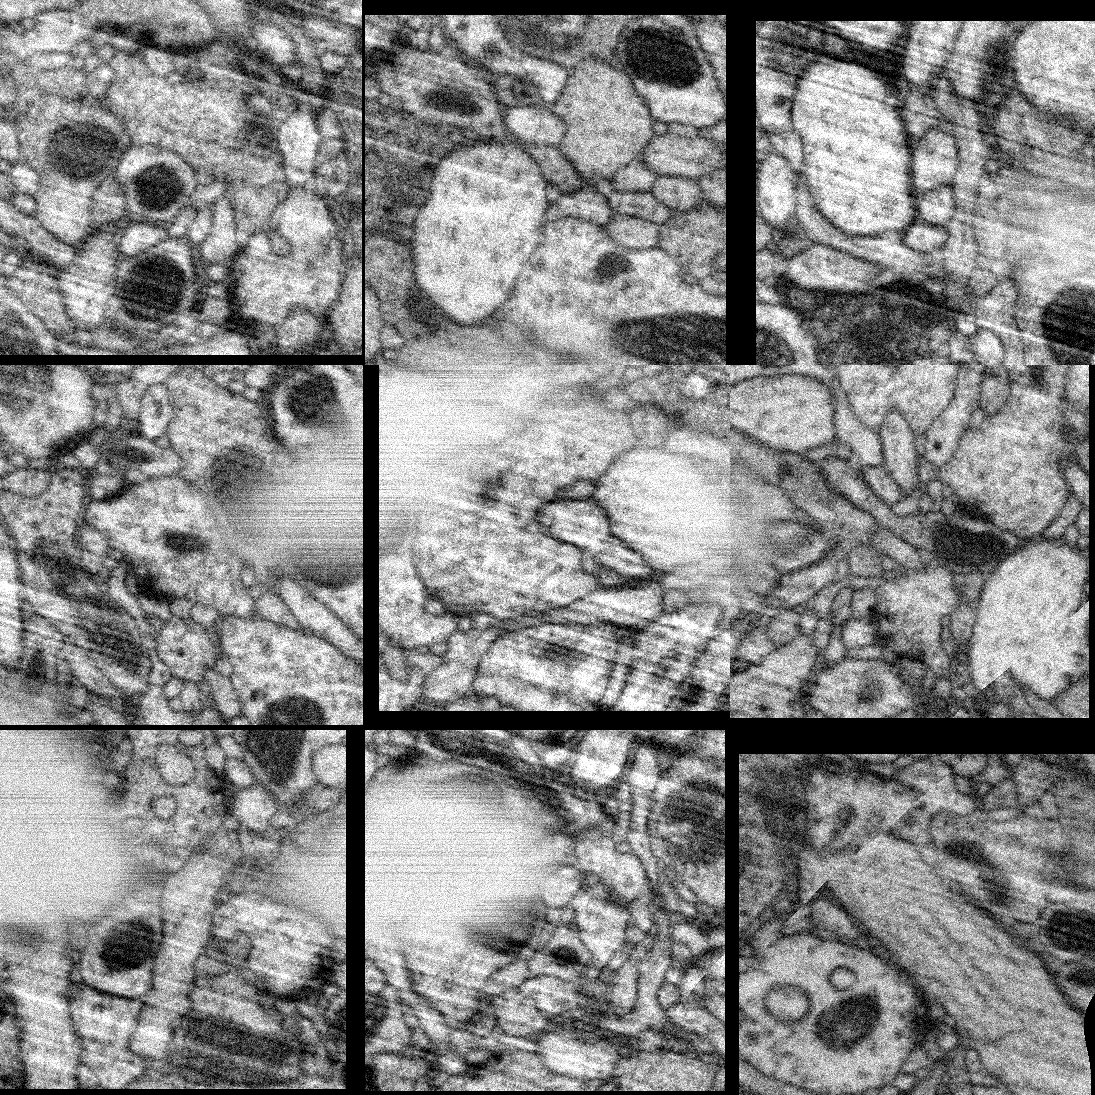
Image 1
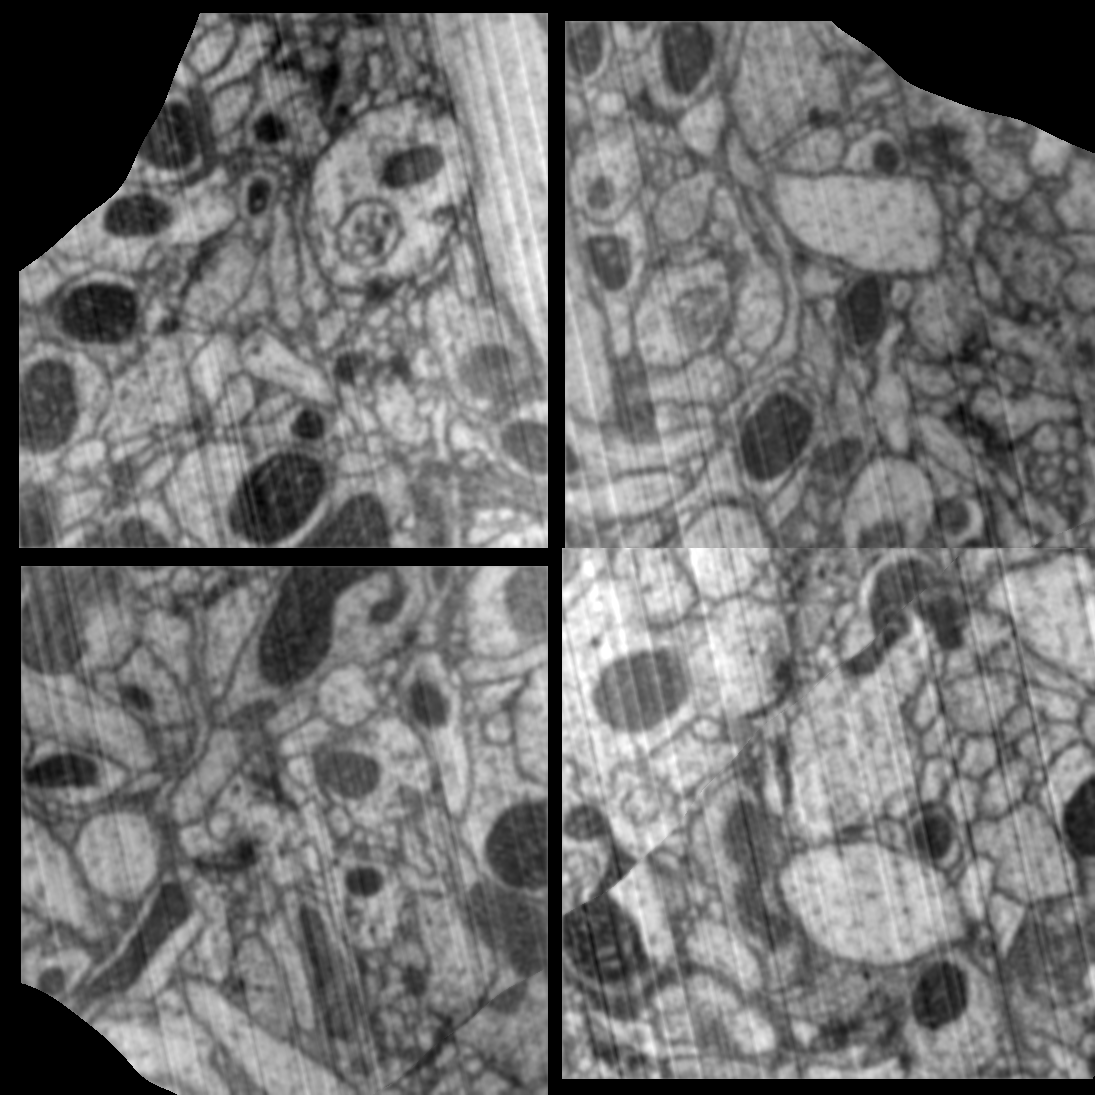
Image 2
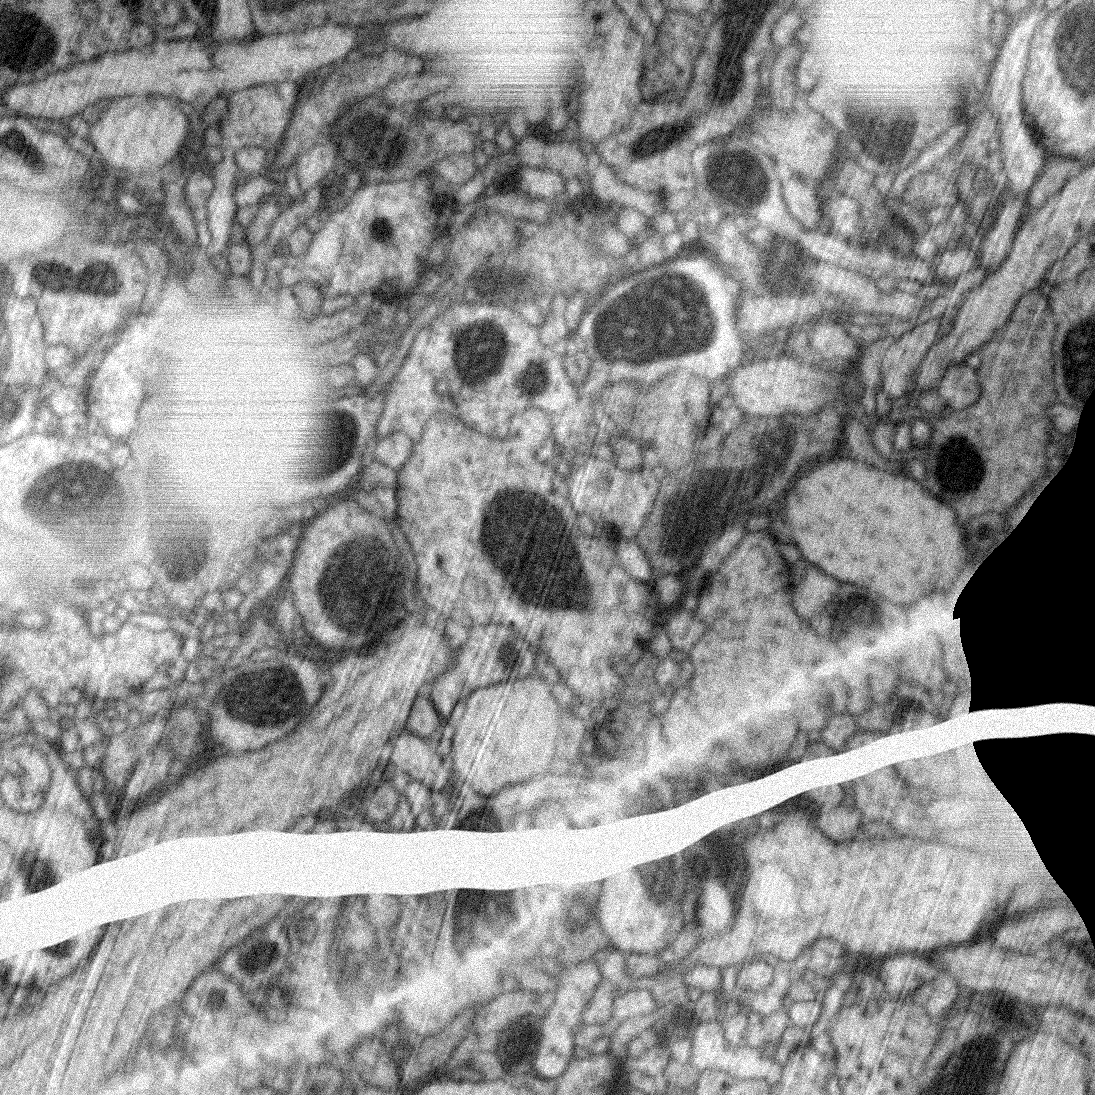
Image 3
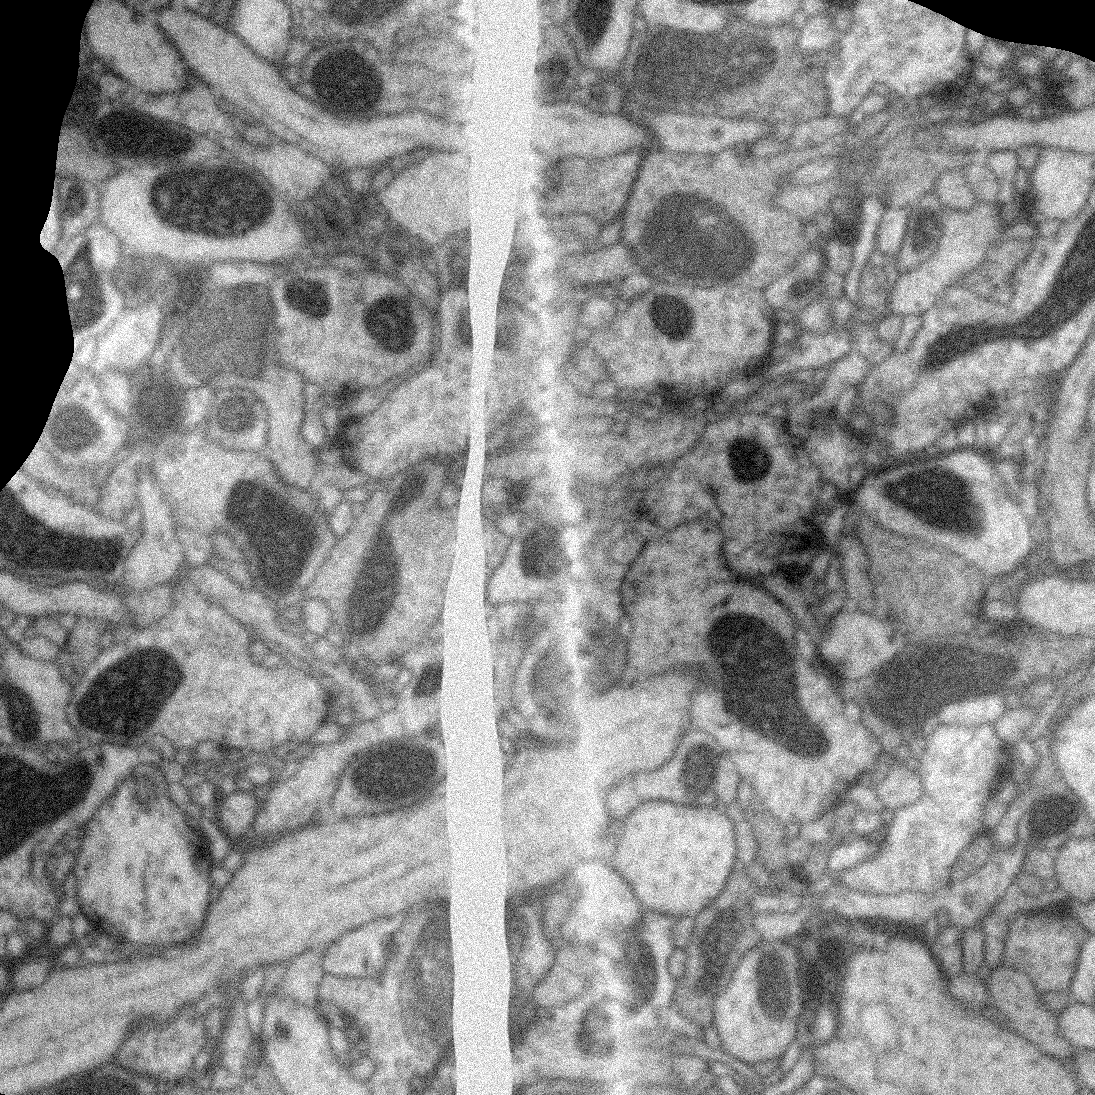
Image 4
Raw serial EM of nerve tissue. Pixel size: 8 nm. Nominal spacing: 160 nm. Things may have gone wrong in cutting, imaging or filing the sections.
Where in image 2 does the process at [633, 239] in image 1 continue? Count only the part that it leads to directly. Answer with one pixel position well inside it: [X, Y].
[932, 740]

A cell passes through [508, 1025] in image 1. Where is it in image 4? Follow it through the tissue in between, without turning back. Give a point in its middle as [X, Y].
[148, 609]

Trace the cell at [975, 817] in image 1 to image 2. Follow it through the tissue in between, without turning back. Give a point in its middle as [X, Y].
[606, 170]

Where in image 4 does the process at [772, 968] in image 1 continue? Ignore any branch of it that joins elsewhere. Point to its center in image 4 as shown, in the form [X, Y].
[142, 872]

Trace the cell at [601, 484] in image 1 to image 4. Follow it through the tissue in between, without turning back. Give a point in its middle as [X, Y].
[675, 856]

